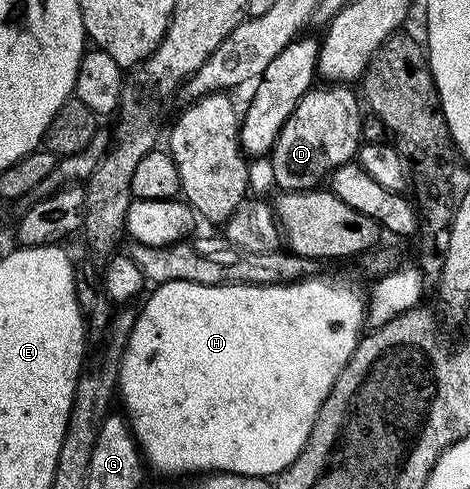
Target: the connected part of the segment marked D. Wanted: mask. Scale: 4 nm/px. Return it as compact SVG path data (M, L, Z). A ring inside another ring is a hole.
M321 85L310 89L295 105L295 113L287 117L279 137L275 141L271 152L273 159L273 179L278 183L281 191L307 191L318 186L317 183L330 175L336 167L344 163L354 162L355 156L363 142L361 136L361 107L359 95L352 91L349 85Z

